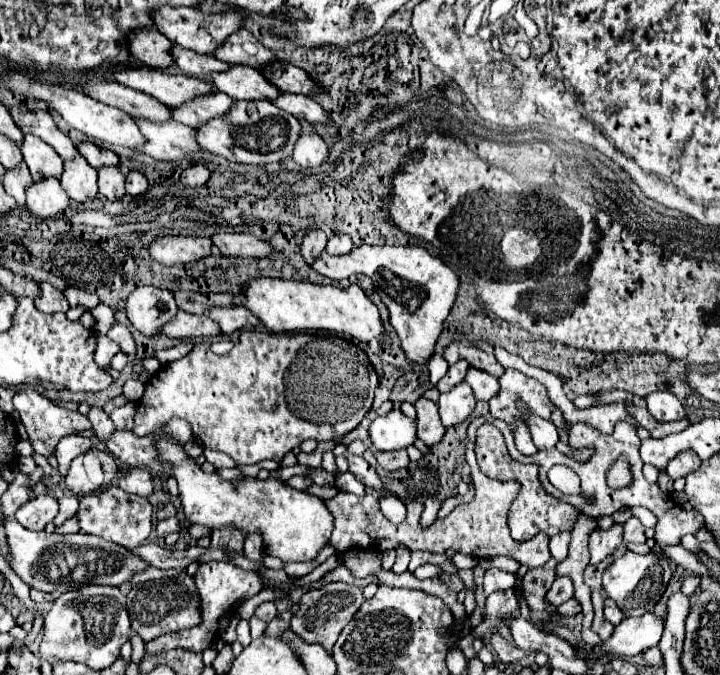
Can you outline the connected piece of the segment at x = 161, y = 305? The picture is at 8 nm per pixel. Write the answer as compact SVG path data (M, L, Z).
M137 287L127 297L125 313L137 331L155 335L161 331L161 325L165 325L165 321L173 319L173 313L177 313L177 305L173 293L167 289Z

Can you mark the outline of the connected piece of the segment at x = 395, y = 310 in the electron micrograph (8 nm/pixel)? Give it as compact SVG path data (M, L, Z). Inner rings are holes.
M361 245L347 255L321 253L311 267L329 279L347 279L353 273L369 275L377 293L389 309L391 325L399 335L405 359L411 363L427 363L435 353L435 343L443 331L443 321L449 315L459 289L457 275L437 257L429 255L419 245Z

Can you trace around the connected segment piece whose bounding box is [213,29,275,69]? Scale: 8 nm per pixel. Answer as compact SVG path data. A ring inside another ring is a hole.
M245 29L231 33L225 39L225 43L213 51L213 57L225 63L231 63L231 65L249 65L255 69L265 65L265 61L275 61L275 55L271 53L271 49L263 47Z

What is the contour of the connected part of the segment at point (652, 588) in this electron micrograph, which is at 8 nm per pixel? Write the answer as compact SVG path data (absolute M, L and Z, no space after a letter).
M625 551L603 571L603 591L621 609L625 609L625 615L633 615L633 613L639 615L643 611L651 611L651 607L661 597L661 591L665 589L669 579L671 579L671 567L667 559L661 559L655 553L637 555L637 553Z

